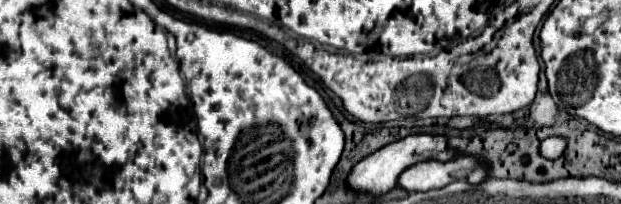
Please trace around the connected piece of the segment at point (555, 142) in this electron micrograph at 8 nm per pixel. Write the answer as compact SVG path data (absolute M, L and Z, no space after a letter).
M551 136L551 138L547 138L547 140L541 142L539 150L541 150L541 156L545 156L549 160L555 160L555 158L559 158L563 154L565 140L559 138L559 136Z

